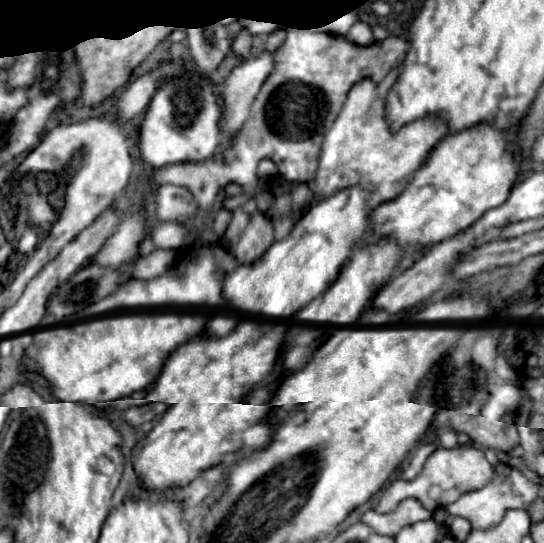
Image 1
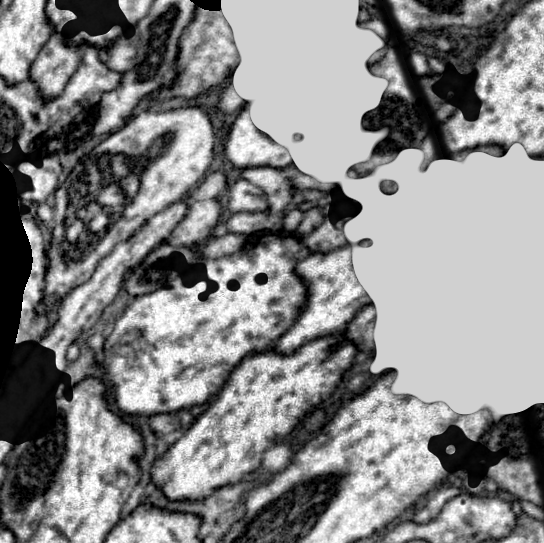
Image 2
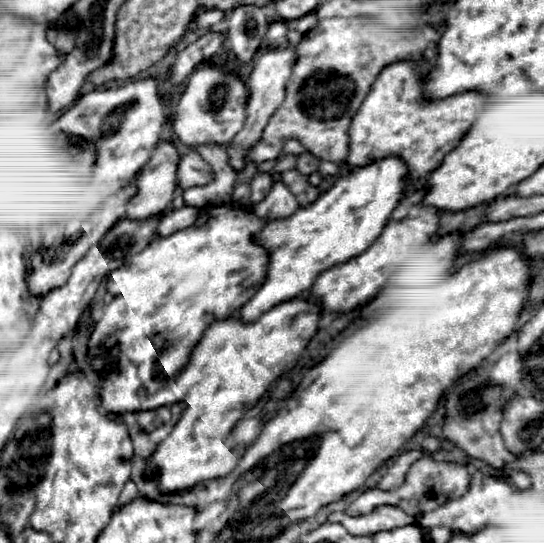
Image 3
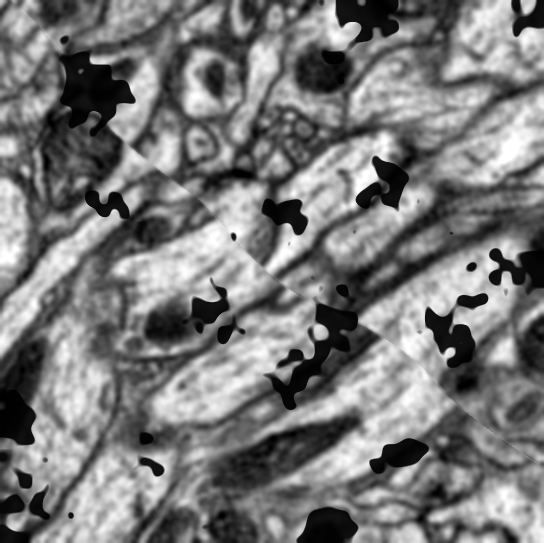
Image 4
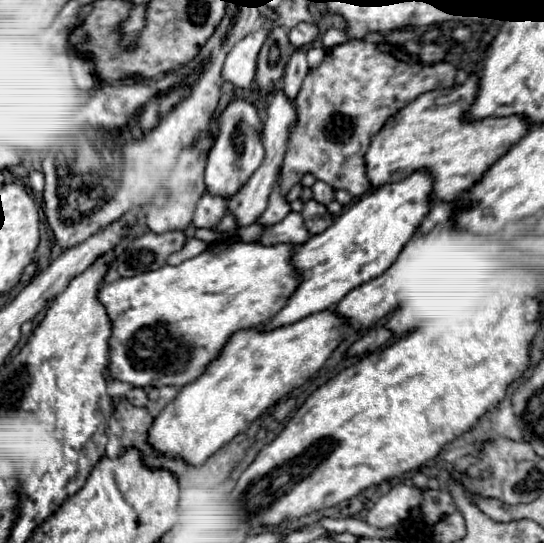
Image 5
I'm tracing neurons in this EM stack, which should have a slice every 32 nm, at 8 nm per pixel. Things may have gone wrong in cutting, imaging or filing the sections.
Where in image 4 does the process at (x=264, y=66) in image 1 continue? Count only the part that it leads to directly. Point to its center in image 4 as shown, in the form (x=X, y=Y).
(x=264, y=58)

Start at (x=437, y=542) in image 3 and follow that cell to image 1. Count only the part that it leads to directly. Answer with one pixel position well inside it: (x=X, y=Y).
(x=460, y=530)

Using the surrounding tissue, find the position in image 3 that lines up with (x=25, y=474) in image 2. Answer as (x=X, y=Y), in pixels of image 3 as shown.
(x=14, y=480)

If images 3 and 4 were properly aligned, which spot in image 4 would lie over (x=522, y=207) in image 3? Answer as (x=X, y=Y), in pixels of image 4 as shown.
(x=519, y=199)

